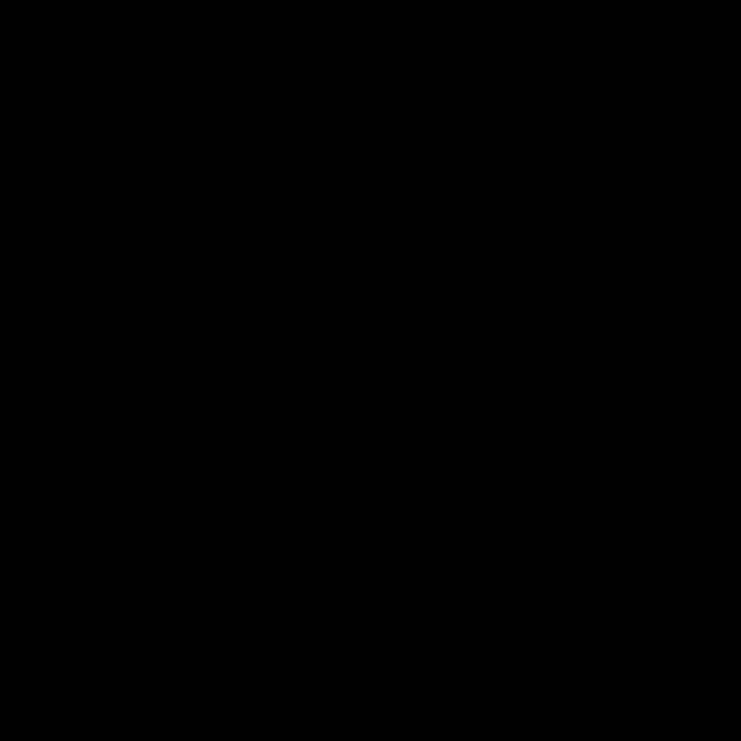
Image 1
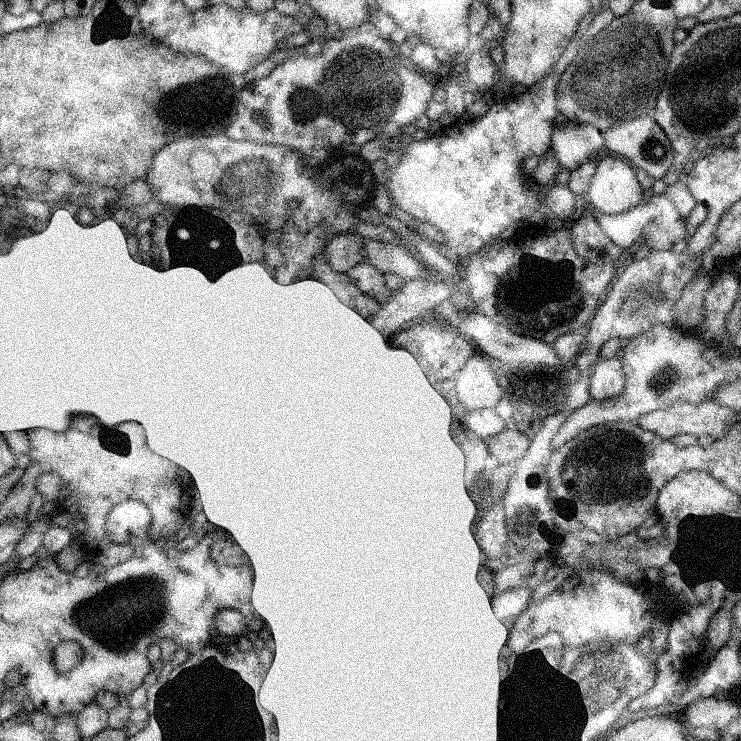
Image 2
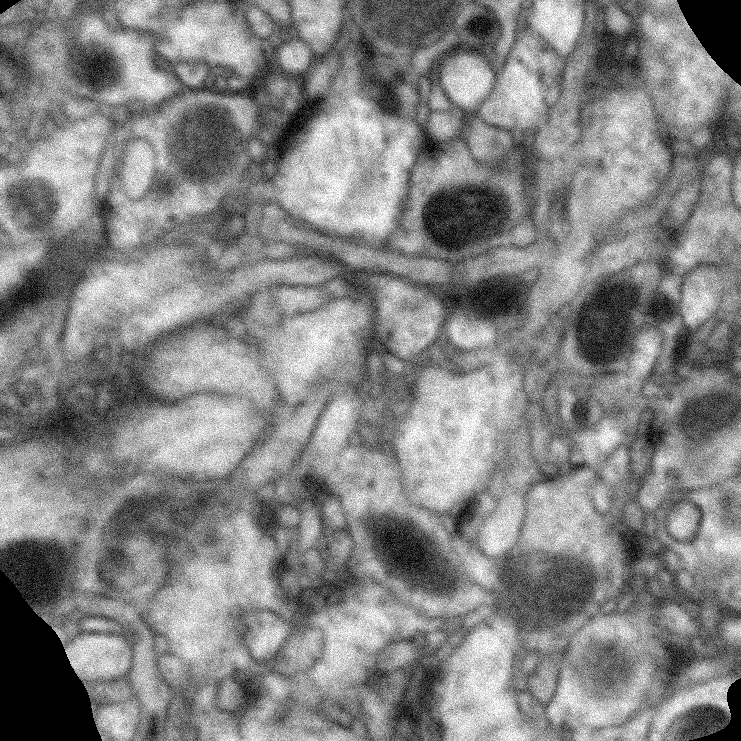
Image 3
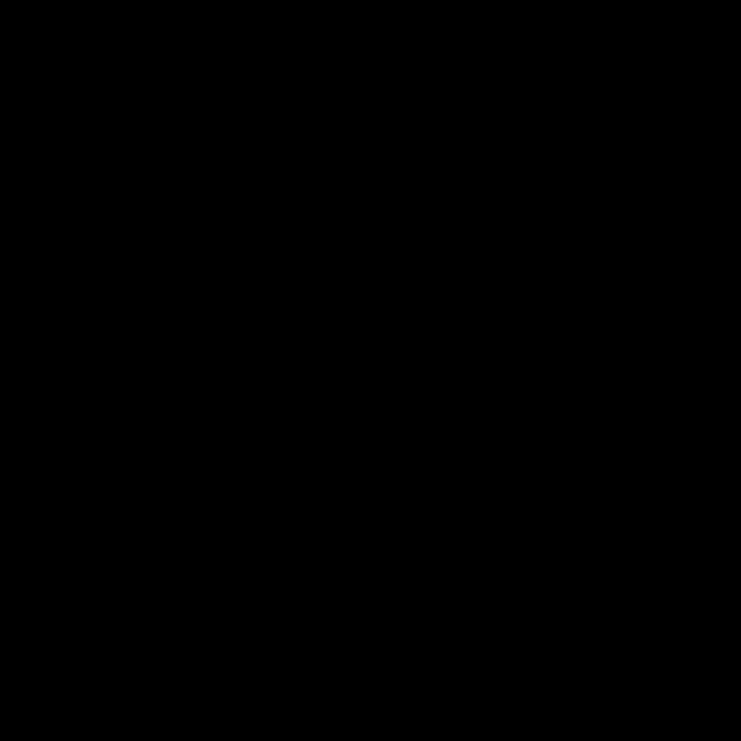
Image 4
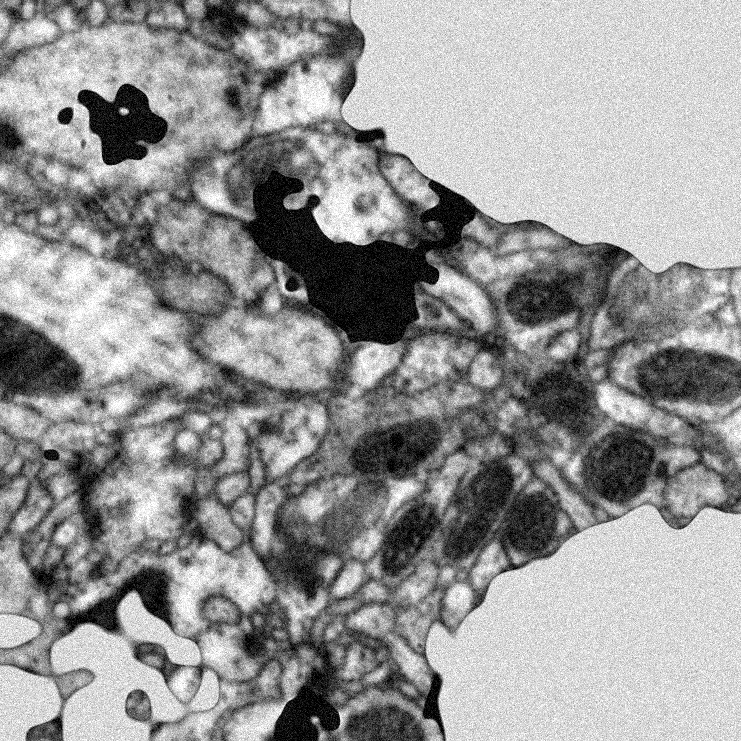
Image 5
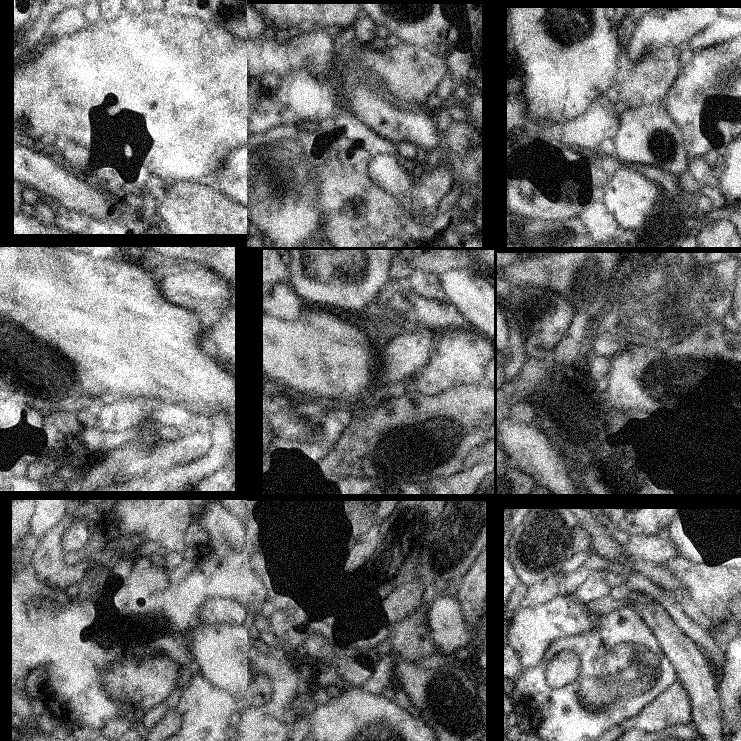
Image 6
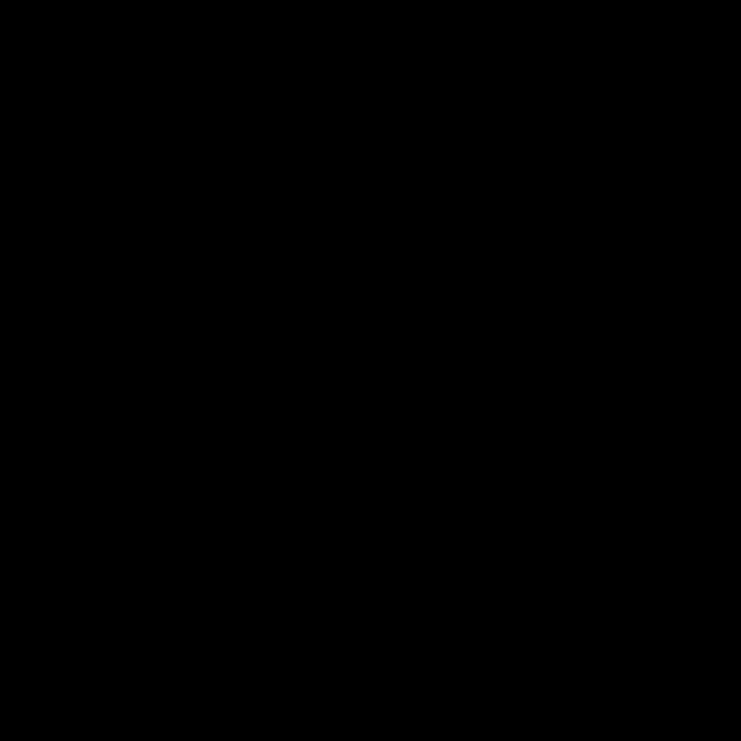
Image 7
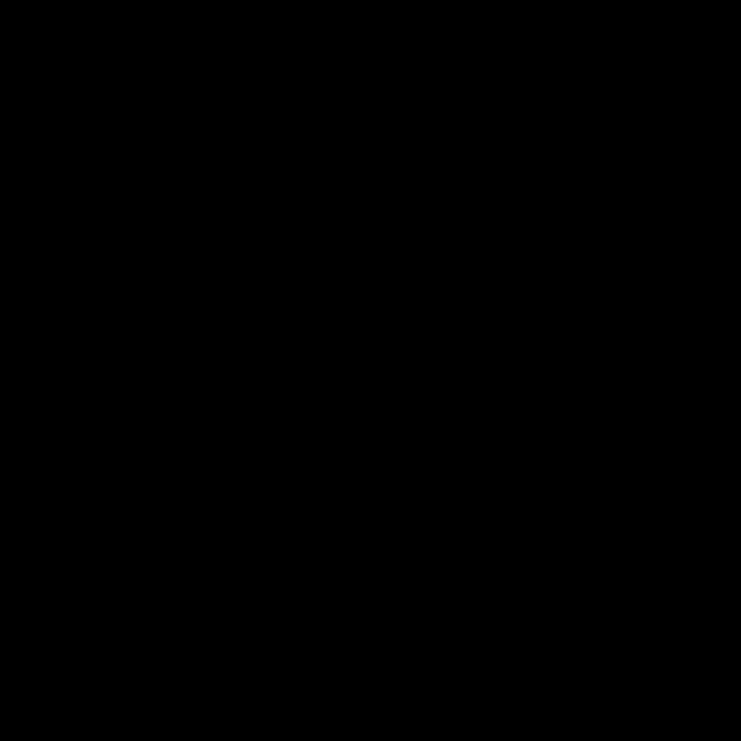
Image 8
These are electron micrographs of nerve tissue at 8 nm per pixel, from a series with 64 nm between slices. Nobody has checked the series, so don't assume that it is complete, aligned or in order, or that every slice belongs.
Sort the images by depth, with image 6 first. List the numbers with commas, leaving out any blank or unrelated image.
6, 5, 2, 3

